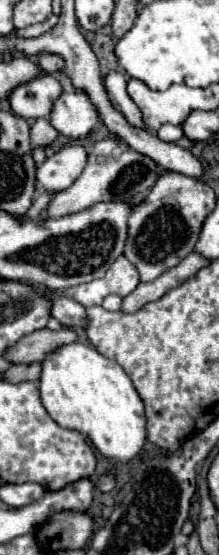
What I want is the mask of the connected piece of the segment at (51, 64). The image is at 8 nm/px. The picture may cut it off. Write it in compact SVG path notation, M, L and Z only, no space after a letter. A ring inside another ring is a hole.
M43 53L43 57L39 57L39 69L45 71L47 75L57 75L57 73L65 71L65 65L63 65L61 57L51 57L51 55Z

